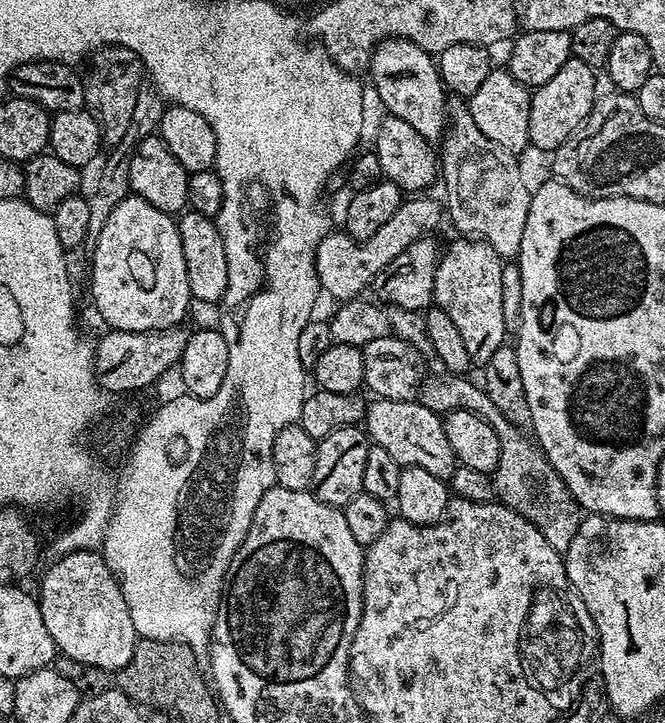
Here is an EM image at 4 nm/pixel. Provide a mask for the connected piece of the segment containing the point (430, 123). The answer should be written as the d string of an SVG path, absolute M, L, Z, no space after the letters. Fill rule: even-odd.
M389 38L376 45L372 51L370 73L376 96L384 103L384 112L402 118L409 126L414 126L418 134L429 142L443 137L448 122L448 102L446 89L440 80L440 70L433 53L422 50L409 40Z

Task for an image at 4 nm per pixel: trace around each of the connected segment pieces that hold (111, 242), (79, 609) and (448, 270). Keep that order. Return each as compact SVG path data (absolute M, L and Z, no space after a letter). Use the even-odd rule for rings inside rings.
M129 194L115 206L106 226L98 229L95 236L92 300L107 327L131 332L177 327L193 298L176 220L142 197Z
M99 551L65 552L56 559L60 560L45 570L38 591L42 622L46 622L50 638L54 638L59 655L114 674L130 662L138 639L120 581Z
M456 238L452 245L443 249L434 274L434 290L432 298L435 307L446 310L446 315L460 331L462 342L466 346L466 354L470 354L473 365L482 366L494 355L494 350L505 347L506 329L502 316L502 270L505 261L485 240L475 238Z

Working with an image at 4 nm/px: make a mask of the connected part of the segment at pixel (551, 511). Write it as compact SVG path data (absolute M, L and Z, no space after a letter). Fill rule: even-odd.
M464 374L439 375L432 376L429 380L428 377L421 379L418 389L420 404L441 414L454 410L470 410L490 422L490 426L494 426L494 434L498 434L498 442L502 446L502 454L492 476L496 500L532 523L540 531L542 538L550 542L555 552L567 552L570 542L574 542L574 534L578 534L582 509L580 503L570 494L566 482L562 482L562 478L540 449L540 445L521 425L510 422L510 418L506 418L502 410L498 410L498 406L490 402L490 398L477 381L475 384L474 381L467 380L469 377Z

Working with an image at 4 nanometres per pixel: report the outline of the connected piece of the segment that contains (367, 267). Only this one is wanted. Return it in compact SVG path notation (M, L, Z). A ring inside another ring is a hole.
M408 198L394 210L392 217L385 225L372 234L368 240L355 240L343 230L329 231L327 236L318 242L316 251L316 273L320 279L320 287L325 293L328 292L336 299L336 302L355 300L361 295L367 285L375 281L385 266L402 254L407 246L420 240L422 237L434 232L434 228L442 220L442 208L432 200L420 200L424 198Z

